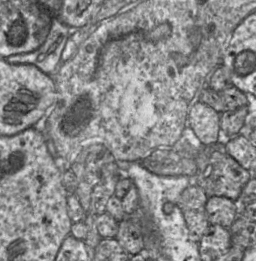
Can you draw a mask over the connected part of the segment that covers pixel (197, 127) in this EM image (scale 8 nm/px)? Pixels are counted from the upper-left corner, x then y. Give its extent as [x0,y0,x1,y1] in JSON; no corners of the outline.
[187,100,223,146]

